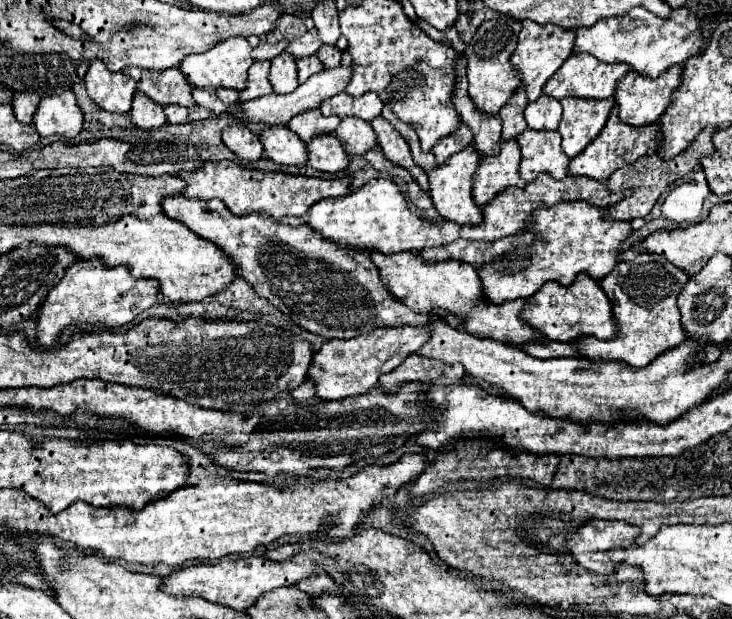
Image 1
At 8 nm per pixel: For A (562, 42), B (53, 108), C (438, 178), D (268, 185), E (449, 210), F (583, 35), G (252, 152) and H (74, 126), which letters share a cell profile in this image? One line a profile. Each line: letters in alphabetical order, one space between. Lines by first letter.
A
B H
C E
D
F
G

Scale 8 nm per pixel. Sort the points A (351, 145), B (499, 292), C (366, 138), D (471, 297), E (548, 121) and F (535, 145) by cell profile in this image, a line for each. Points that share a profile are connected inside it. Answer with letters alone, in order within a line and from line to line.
A C
B
D
E
F

